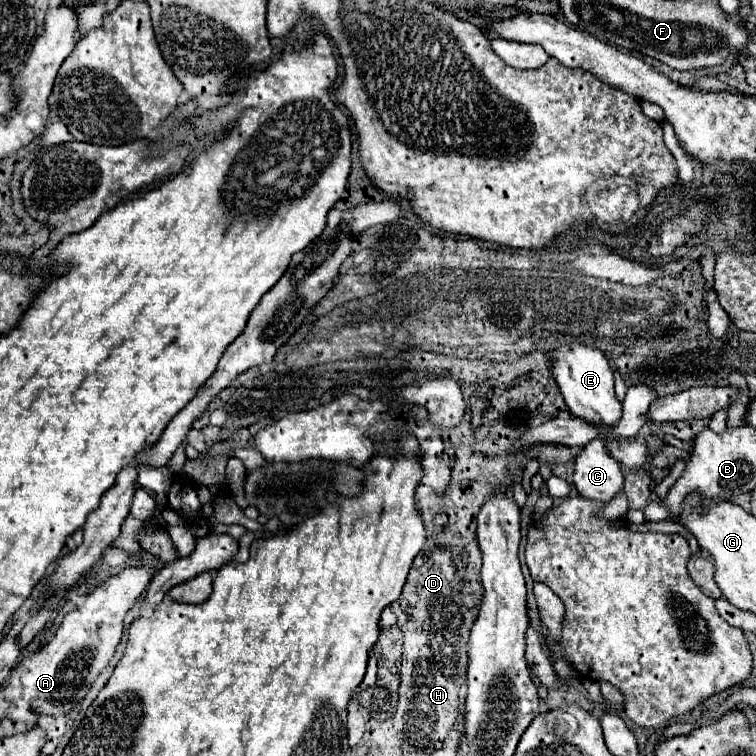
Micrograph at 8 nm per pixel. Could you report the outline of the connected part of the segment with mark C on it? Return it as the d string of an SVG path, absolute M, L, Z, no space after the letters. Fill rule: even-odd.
M595 438L581 448L579 456L575 458L573 484L579 496L587 500L599 500L603 504L623 492L621 466L607 456L603 440Z

